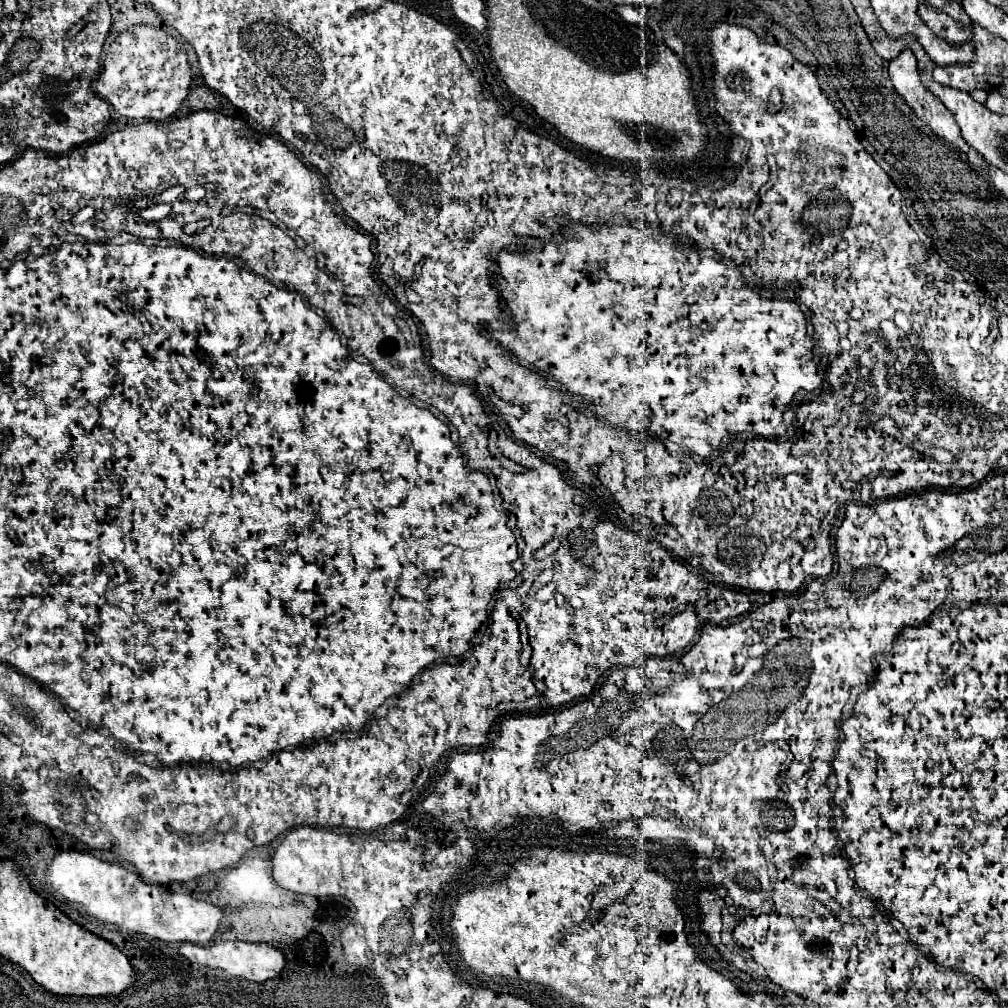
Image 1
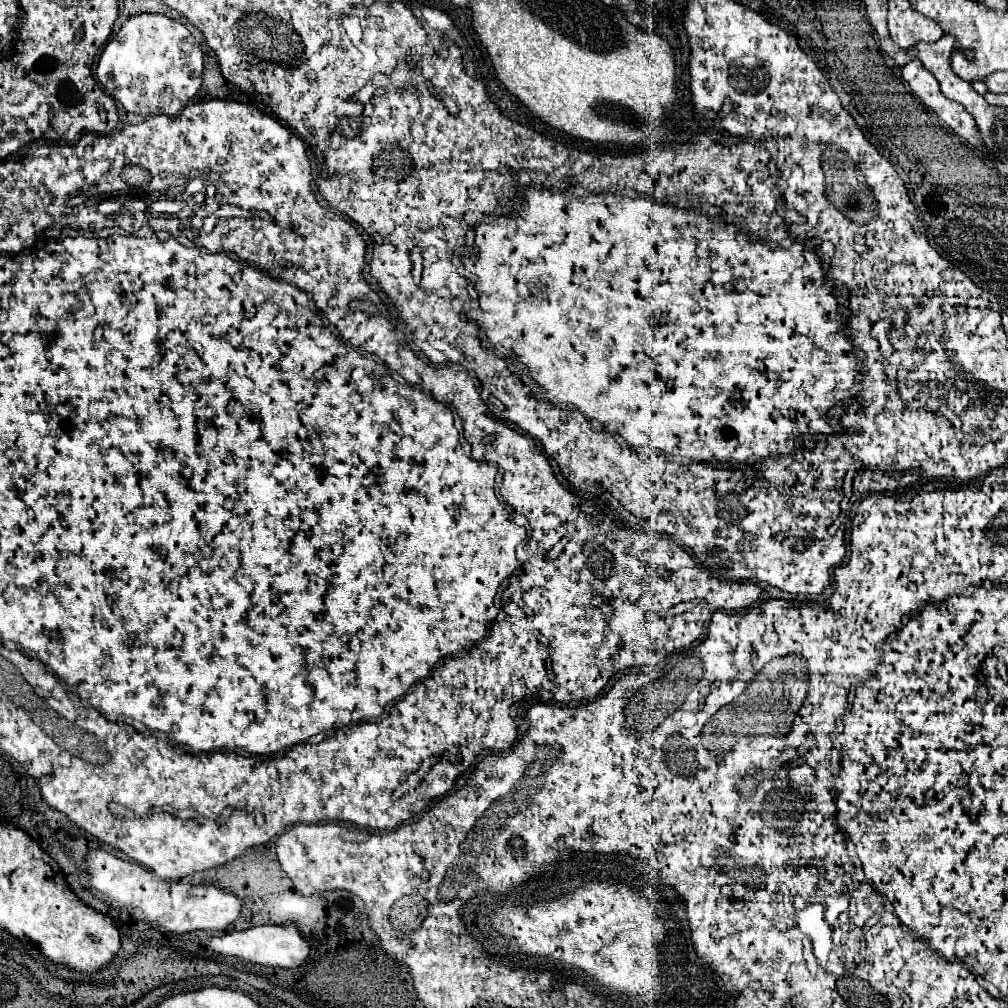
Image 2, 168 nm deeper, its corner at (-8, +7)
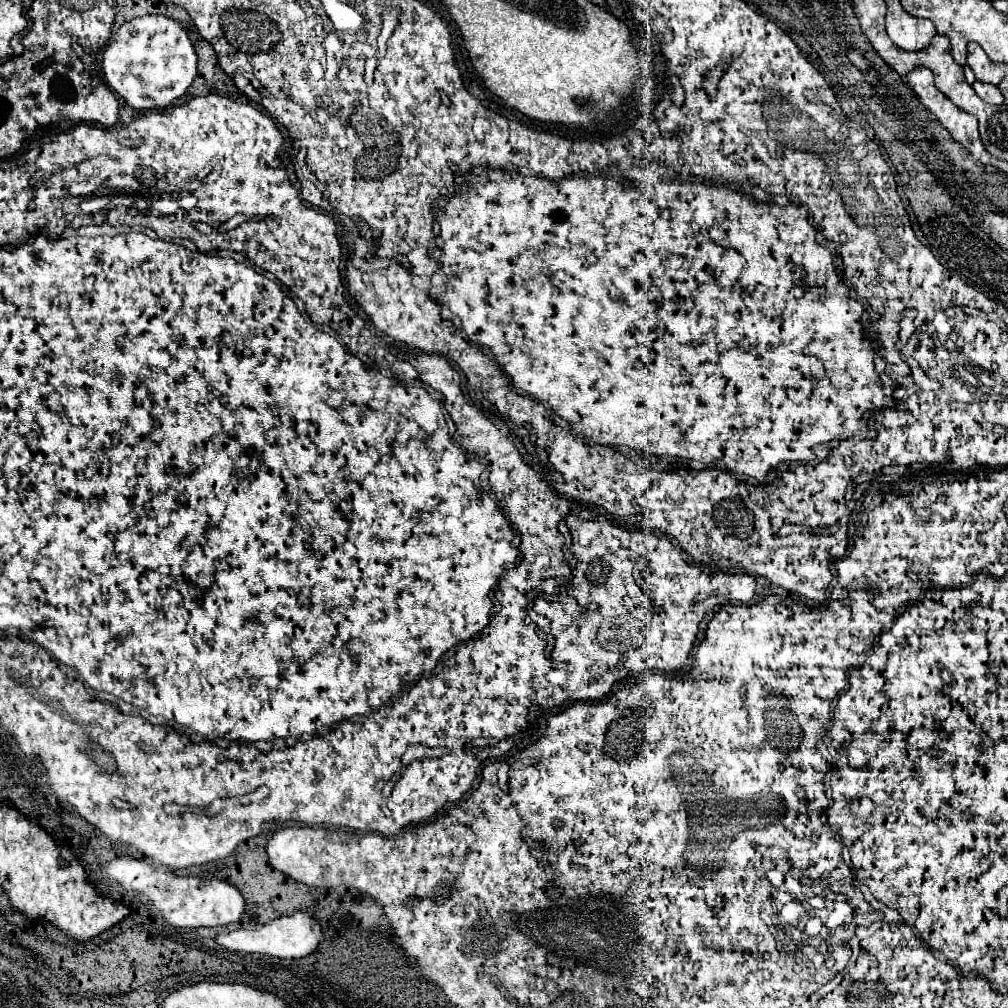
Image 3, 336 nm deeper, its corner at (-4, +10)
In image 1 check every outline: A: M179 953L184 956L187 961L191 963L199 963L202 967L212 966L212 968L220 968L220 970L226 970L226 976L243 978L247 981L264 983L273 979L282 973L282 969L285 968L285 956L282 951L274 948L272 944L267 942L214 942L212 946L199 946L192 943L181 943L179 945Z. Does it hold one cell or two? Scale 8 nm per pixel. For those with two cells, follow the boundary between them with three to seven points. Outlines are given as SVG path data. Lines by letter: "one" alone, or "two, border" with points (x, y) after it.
A: one

